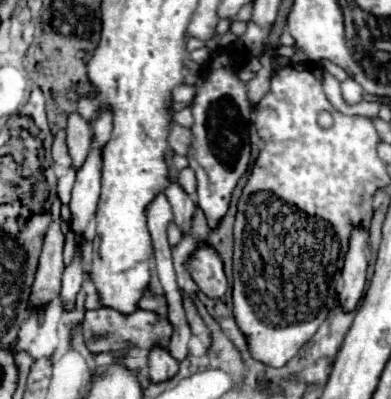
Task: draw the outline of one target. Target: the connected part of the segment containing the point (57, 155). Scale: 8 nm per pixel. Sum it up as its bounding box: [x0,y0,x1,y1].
[52,130,72,166]

